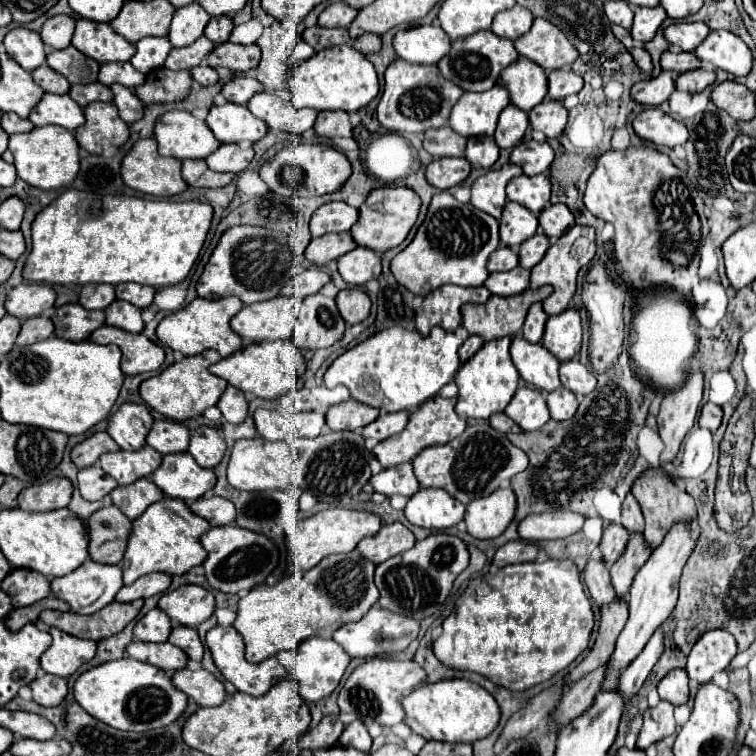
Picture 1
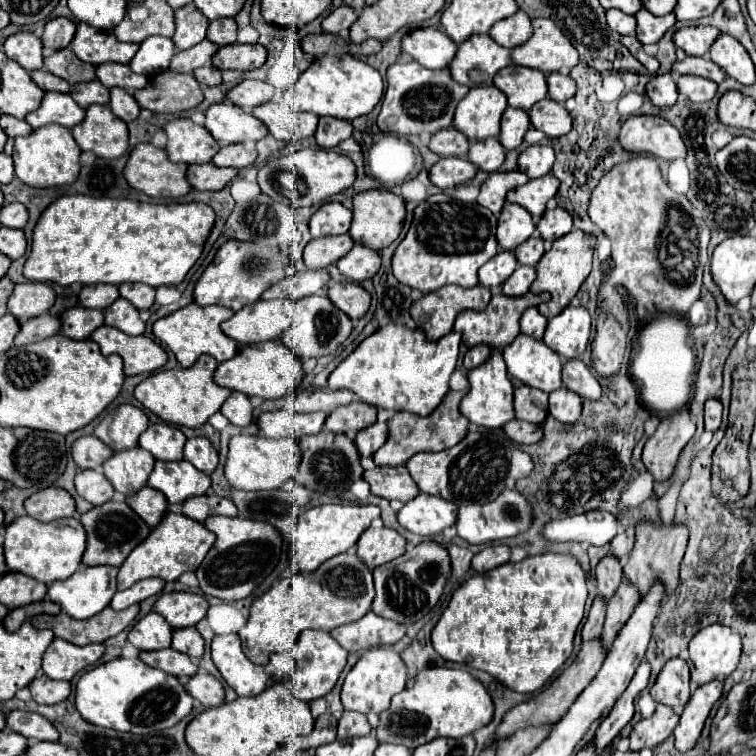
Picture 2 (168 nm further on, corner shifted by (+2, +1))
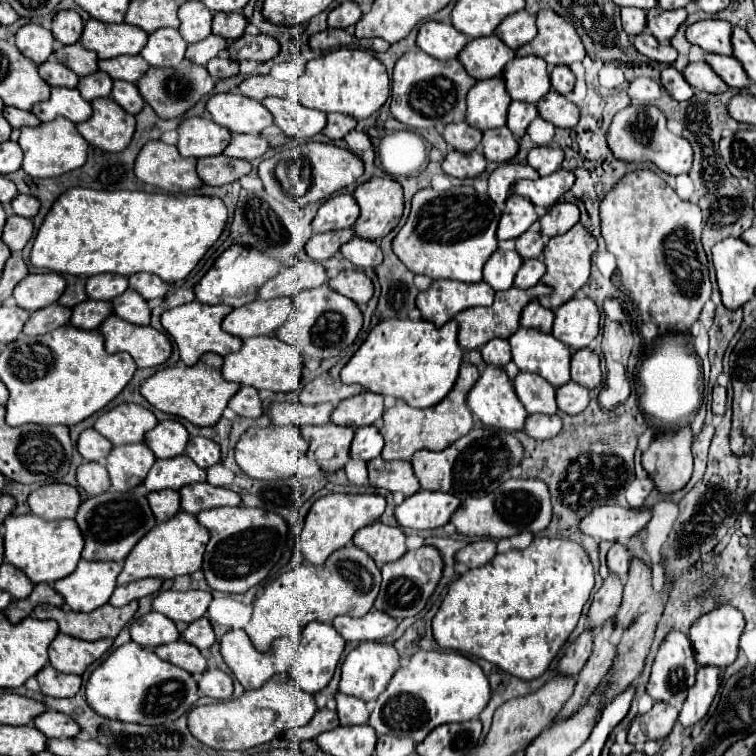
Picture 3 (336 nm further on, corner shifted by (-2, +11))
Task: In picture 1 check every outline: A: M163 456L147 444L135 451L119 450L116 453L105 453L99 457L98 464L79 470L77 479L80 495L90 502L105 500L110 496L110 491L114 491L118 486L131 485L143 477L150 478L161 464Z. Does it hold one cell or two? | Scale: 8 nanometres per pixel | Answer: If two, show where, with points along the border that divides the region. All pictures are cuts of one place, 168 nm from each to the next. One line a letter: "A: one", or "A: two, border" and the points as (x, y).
A: two, border (97, 466), (100, 466), (118, 485)

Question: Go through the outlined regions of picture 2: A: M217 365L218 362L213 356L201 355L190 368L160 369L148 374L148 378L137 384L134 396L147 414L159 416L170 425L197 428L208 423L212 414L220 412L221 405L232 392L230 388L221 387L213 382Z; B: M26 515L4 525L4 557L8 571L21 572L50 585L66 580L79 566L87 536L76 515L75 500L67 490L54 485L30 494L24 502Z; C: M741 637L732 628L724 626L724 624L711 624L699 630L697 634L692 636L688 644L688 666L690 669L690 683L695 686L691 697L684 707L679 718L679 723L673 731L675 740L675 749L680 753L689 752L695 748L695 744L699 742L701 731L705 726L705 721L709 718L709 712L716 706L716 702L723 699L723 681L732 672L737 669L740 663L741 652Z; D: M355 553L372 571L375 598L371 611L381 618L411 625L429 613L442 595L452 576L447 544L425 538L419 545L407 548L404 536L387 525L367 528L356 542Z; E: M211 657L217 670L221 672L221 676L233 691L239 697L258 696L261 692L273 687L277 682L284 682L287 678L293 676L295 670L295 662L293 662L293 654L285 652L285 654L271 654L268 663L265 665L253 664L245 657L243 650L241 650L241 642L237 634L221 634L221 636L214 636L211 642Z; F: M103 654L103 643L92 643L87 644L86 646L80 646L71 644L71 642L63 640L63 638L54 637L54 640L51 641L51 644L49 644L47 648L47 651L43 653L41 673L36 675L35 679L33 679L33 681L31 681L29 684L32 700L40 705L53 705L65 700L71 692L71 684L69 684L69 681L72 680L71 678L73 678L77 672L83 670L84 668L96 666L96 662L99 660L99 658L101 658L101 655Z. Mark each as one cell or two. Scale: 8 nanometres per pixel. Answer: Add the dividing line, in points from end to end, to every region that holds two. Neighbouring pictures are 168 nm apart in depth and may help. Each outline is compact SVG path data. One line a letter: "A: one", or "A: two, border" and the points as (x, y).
A: one
B: two, border (26, 515), (28, 514), (41, 521), (50, 521), (57, 517), (75, 515)
C: two, border (722, 681), (712, 679), (703, 685), (695, 687)
D: two, border (407, 548), (402, 554), (377, 565), (371, 570)
E: one
F: two, border (40, 673), (52, 679), (68, 681)

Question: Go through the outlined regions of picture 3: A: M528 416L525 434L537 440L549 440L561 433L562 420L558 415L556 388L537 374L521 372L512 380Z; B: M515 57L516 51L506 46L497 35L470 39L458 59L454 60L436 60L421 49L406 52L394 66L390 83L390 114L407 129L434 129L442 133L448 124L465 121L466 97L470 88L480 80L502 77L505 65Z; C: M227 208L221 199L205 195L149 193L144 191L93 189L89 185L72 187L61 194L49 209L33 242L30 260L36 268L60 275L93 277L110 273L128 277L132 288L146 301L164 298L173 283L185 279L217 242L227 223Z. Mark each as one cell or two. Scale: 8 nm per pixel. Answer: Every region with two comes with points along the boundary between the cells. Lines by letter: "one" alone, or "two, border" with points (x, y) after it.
A: two, border (557, 413), (548, 415), (537, 412), (528, 415)
B: two, border (458, 58), (464, 69), (477, 81)
C: two, border (128, 277), (135, 272), (154, 273), (172, 284)

